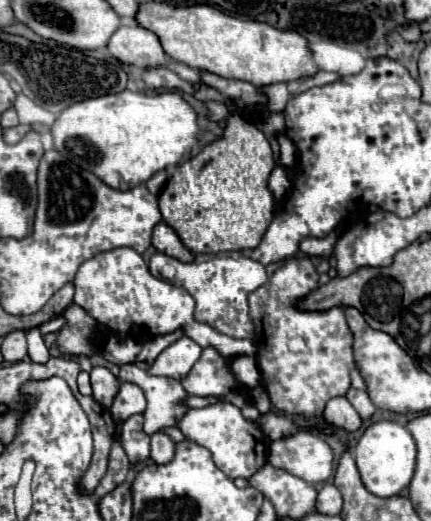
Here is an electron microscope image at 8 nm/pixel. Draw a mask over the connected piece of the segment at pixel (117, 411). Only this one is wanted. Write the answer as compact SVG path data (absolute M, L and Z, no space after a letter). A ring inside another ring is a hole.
M122 383L120 391L114 399L114 405L110 409L112 417L118 421L126 421L128 417L136 415L136 413L144 413L146 411L146 397L144 391L138 385L132 383Z

